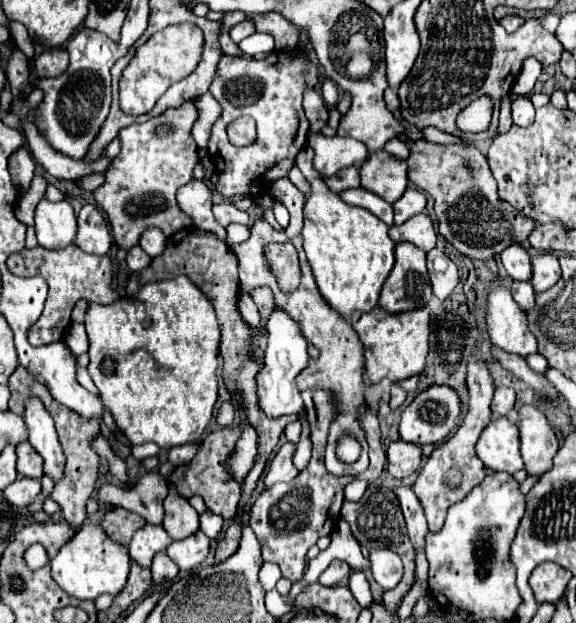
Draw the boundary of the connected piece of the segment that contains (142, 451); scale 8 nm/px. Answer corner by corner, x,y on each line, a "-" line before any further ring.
141,443
141,445
133,445
133,457
135,459
145,459
145,457
153,457
159,453
159,447
155,443

